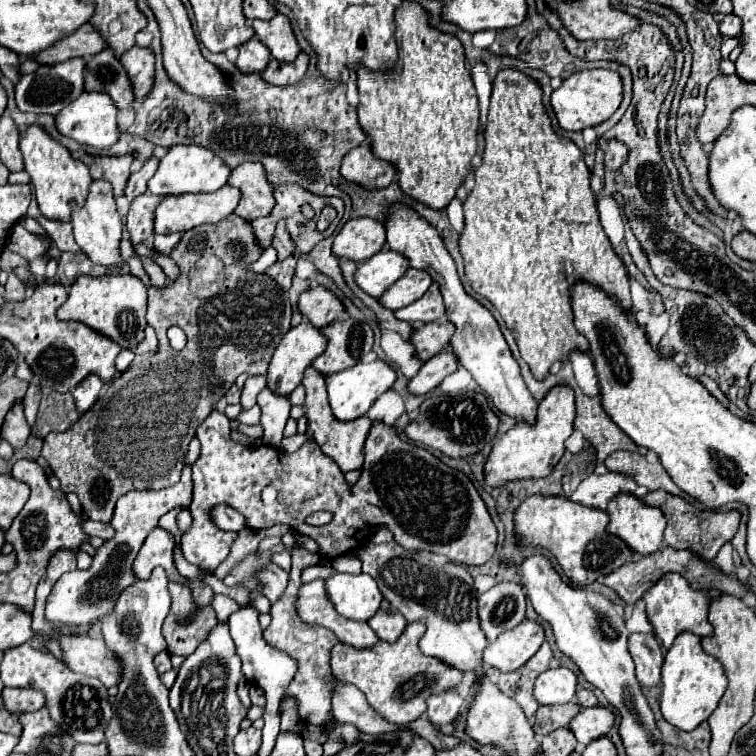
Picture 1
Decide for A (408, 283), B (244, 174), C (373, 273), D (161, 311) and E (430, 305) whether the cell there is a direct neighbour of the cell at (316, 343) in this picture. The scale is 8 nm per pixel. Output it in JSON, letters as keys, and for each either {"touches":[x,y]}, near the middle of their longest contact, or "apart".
{"A":"apart","B":"apart","C":"apart","D":{"touches":[275,349]},"E":"apart"}

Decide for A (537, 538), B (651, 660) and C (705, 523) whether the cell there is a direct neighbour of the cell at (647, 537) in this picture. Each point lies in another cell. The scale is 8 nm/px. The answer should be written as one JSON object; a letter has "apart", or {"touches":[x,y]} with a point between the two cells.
{"A":{"touches":[617,535]},"B":"apart","C":{"touches":[660,511]}}

